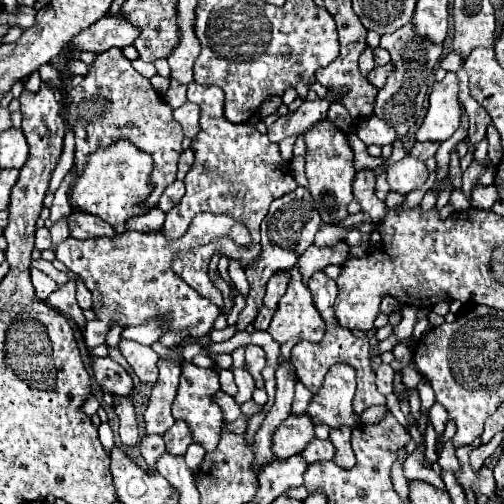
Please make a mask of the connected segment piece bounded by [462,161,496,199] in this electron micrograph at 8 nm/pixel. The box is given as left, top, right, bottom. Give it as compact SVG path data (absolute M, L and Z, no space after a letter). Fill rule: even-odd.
M472 161L470 167L462 175L462 193L470 199L472 197L472 189L476 185L492 185L494 183L494 171L496 171L496 167L492 163L490 165L482 165L478 161Z

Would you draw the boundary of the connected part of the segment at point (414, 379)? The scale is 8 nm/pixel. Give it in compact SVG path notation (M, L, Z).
M408 365L402 369L402 381L406 387L416 387L420 383L420 379L422 379L422 375L416 371L414 365Z

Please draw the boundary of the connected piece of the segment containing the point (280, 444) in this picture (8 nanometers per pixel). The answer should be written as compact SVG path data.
M290 415L274 433L272 449L278 459L288 459L306 449L306 443L314 439L314 423L310 415Z

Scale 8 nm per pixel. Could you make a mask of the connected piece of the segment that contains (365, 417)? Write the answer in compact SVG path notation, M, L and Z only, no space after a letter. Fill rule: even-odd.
M370 407L360 415L360 419L362 423L380 423L384 413L386 413L386 407Z

